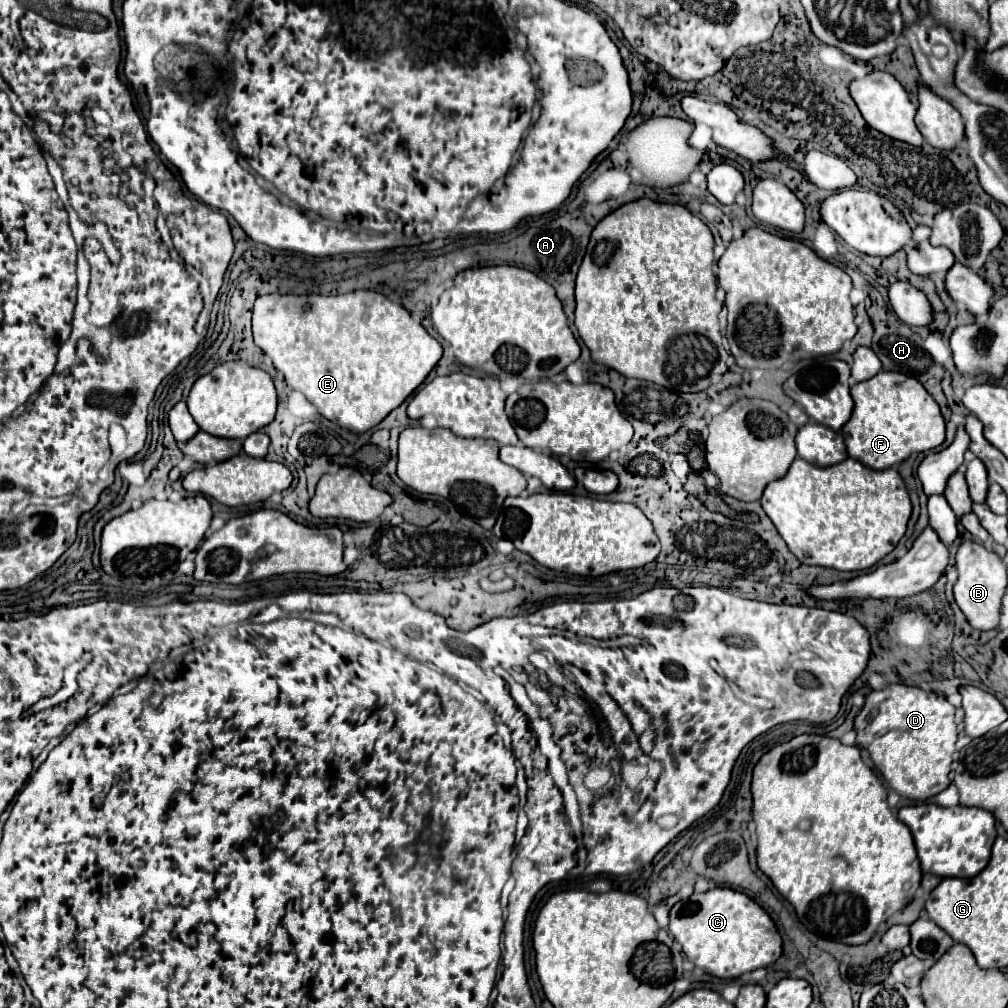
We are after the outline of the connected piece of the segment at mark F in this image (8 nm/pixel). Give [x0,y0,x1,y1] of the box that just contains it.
[842,371,946,469]

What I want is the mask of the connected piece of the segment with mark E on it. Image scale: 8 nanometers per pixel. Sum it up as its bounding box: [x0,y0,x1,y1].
[252,289,442,433]

